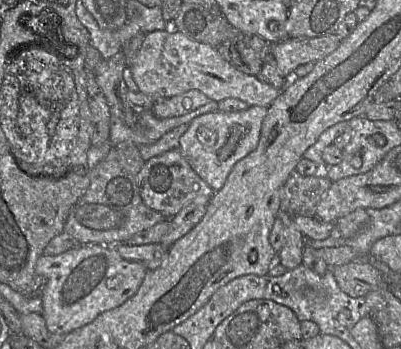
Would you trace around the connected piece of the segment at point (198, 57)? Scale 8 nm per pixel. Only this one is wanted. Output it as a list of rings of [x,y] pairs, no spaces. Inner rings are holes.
[[[170,26],[164,31],[146,34],[140,50],[126,67],[130,68],[139,92],[153,100],[168,99],[190,90],[198,90],[210,101],[217,103],[234,98],[249,106],[268,108],[281,93],[281,89],[233,67],[220,56],[217,48],[193,41]]]

